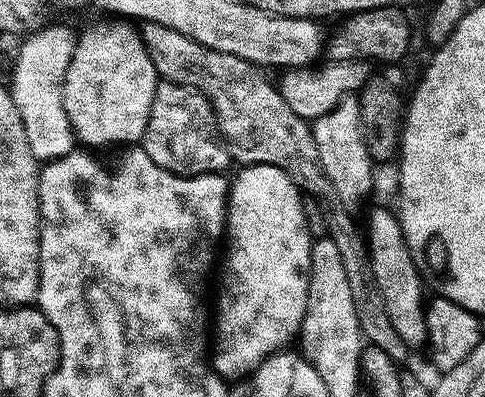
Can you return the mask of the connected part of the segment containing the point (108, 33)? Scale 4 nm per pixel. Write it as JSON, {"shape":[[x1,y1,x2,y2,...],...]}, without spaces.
{"shape":[[128,23,95,24,78,33,63,79,63,105,76,141,88,149,142,141,157,77,140,33]]}

